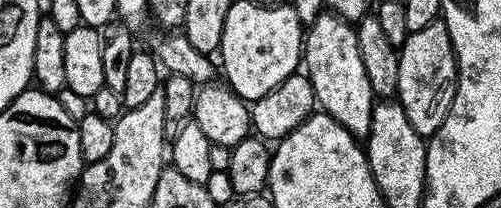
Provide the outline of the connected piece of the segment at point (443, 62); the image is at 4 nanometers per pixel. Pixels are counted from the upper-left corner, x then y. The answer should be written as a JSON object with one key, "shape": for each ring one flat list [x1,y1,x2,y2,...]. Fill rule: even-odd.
{"shape":[[439,18,431,22,431,26,423,26,423,30,410,32,405,40,405,45,399,49,399,86,397,87,396,99,403,106,411,126,419,135,426,138,435,135,439,126,447,118,451,110,451,102,457,93,457,56,451,46,451,34,447,34,447,26,444,19]]}

